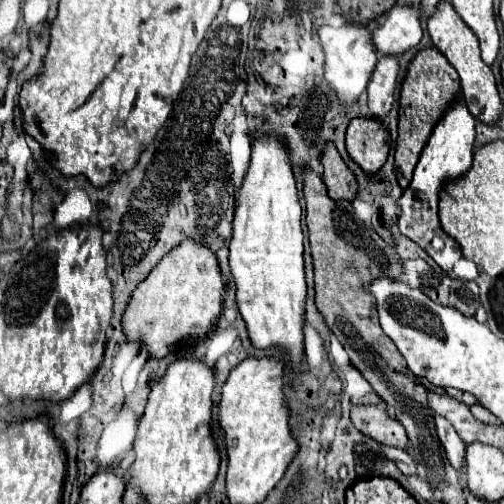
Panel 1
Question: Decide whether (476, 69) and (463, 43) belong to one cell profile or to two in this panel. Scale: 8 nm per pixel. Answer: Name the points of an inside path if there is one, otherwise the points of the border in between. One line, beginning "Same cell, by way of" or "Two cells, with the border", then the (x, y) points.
Same cell, by way of (465, 66), (460, 57)

